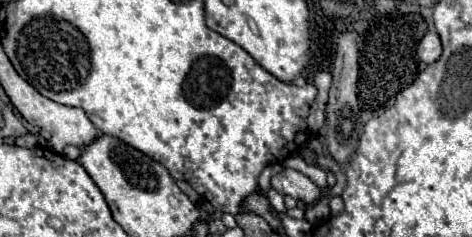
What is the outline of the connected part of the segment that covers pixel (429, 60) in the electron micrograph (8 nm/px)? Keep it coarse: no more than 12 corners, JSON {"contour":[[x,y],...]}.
{"contour":[[427,32],[417,46],[417,56],[433,64],[441,56],[437,32]]}

